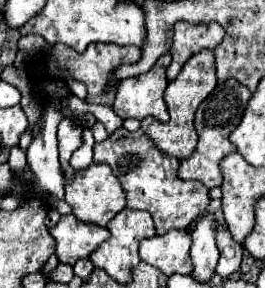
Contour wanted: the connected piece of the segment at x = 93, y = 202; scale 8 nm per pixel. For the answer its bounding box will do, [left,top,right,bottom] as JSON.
[64,164,126,226]

